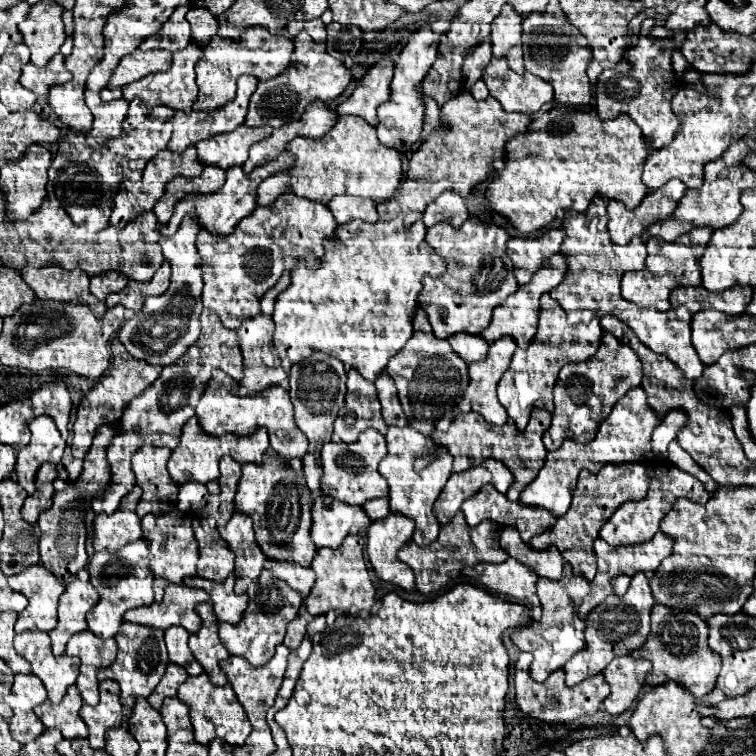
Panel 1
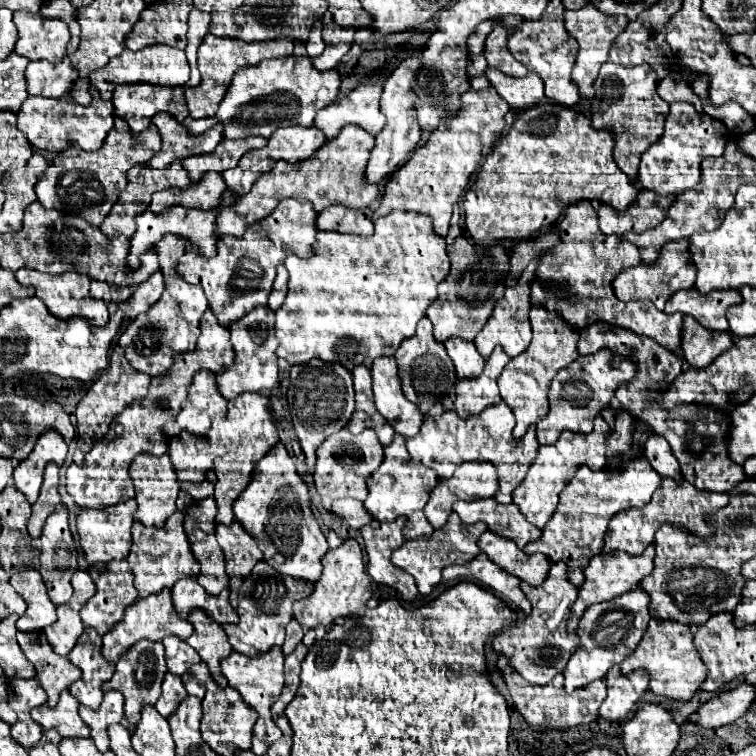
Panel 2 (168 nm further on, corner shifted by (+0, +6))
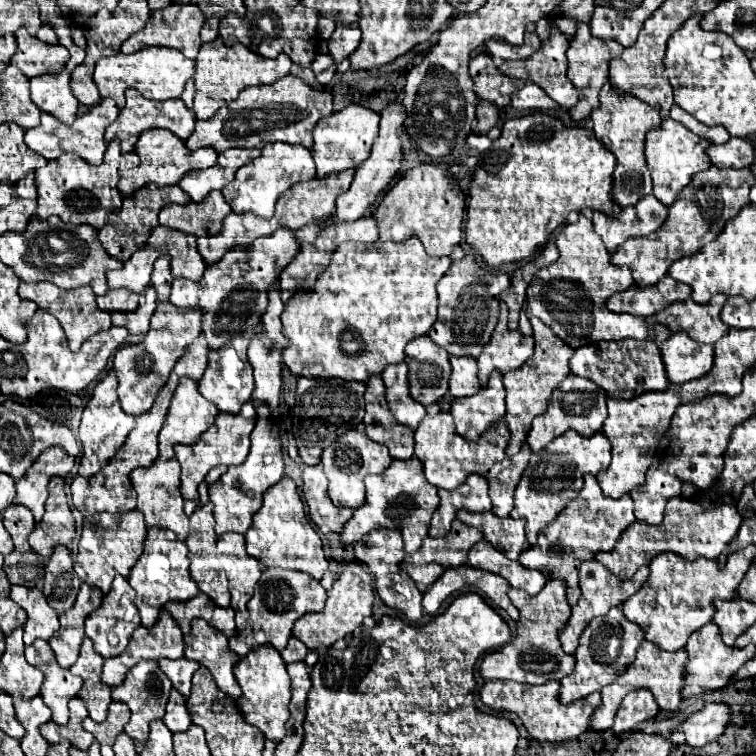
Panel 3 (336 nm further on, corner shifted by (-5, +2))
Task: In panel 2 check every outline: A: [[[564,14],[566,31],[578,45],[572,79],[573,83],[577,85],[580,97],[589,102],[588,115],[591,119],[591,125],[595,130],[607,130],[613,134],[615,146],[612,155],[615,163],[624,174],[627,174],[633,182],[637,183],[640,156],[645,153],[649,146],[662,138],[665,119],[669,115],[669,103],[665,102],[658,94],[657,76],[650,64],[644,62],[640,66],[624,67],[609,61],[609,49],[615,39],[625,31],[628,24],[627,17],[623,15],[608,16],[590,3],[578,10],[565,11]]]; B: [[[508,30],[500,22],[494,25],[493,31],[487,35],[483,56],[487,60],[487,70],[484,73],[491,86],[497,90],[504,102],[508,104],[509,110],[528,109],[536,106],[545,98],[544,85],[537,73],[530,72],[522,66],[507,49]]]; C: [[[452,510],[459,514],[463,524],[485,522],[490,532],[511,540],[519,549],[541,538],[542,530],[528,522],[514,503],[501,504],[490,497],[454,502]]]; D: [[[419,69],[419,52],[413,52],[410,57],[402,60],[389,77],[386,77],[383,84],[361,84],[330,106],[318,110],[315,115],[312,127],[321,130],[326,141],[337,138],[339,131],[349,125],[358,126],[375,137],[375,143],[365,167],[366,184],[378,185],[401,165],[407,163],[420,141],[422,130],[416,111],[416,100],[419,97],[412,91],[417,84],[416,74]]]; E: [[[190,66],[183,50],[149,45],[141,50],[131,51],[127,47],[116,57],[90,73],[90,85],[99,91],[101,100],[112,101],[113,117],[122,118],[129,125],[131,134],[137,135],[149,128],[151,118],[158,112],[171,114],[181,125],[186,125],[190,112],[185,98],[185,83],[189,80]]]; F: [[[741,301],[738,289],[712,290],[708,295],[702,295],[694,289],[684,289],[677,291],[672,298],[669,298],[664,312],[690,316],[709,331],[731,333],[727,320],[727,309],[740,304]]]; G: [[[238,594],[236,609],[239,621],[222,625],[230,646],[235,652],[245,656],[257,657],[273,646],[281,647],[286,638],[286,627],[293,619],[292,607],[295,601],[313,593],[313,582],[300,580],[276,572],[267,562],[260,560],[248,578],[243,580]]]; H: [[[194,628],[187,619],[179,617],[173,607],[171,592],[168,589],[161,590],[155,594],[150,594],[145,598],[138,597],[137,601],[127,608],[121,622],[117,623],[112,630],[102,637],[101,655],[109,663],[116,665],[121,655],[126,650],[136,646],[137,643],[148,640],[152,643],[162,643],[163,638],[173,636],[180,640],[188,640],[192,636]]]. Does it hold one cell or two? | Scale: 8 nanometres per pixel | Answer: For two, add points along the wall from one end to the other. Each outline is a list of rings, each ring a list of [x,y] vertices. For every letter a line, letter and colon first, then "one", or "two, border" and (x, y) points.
A: two, border (608, 61), (600, 67), (596, 75), (592, 84), (593, 97), (589, 102)
B: two, border (488, 69), (498, 69), (513, 77), (521, 77), (529, 72)
C: one
D: two, border (382, 84), (379, 108), (385, 120), (382, 127), (375, 134), (375, 137)
E: two, border (183, 87), (180, 85), (154, 85), (144, 82), (120, 83), (112, 92), (112, 100)
F: one
G: one
H: one

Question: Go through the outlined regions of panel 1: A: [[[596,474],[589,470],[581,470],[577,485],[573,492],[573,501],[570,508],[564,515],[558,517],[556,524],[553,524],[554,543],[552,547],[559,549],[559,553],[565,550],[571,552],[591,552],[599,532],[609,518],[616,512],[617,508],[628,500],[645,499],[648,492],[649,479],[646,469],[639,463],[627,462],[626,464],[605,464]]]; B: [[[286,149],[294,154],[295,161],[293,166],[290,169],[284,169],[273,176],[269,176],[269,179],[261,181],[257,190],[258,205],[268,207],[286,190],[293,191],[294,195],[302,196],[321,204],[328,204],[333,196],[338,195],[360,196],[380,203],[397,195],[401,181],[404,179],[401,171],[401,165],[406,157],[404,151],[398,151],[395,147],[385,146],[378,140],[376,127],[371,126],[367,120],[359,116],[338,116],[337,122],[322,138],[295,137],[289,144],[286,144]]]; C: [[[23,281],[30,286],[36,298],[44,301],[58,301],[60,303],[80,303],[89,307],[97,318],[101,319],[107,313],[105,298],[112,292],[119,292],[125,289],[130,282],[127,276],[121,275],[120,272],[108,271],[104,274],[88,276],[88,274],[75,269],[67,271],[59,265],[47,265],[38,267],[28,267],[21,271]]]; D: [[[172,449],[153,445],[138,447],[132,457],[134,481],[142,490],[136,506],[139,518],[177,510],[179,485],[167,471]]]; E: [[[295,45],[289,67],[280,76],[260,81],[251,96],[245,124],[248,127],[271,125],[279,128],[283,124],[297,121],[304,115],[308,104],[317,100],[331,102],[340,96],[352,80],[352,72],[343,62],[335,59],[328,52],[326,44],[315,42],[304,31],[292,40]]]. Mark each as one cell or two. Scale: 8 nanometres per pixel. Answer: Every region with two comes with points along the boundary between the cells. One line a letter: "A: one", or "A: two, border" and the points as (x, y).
A: one
B: one
C: two, border (90, 277), (89, 290), (100, 300), (104, 301)
D: one
E: one

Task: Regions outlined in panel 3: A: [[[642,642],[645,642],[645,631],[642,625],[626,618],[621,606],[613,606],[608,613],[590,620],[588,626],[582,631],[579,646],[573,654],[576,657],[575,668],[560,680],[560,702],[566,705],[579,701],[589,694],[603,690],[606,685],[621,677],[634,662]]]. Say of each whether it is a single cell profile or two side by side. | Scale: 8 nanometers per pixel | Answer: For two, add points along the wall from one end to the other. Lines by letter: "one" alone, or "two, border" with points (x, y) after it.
A: one

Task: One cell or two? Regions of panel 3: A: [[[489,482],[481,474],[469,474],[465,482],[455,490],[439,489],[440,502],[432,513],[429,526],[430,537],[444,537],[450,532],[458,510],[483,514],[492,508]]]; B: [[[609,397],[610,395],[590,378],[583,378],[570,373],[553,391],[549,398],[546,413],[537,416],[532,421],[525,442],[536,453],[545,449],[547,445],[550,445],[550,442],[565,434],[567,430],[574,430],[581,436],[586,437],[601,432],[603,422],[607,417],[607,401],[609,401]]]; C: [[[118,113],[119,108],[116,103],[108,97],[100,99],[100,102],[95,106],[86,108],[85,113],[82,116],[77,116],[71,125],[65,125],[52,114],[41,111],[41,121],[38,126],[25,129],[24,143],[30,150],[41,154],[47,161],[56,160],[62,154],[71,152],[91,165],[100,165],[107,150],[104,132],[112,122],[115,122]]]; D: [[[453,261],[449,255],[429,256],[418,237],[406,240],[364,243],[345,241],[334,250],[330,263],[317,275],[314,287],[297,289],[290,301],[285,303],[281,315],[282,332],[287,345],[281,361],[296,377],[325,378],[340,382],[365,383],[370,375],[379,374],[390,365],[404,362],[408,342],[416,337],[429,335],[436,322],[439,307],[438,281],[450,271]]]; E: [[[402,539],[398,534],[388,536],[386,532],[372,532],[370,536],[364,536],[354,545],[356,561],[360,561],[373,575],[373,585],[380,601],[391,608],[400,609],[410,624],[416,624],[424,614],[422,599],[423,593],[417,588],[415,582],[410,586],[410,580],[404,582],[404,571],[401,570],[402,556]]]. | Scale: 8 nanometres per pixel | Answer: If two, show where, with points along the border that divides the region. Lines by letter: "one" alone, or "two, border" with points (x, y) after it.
A: one
B: one
C: one
D: one
E: one

